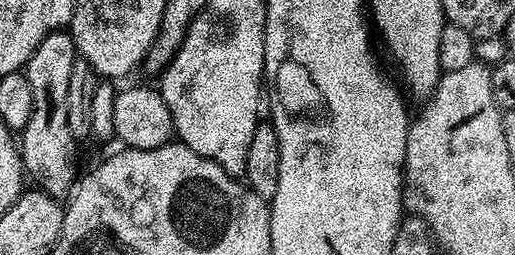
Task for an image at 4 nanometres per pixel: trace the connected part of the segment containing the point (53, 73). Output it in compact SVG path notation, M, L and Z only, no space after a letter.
M56 32L37 44L37 52L33 52L25 67L29 88L33 88L33 112L29 124L21 131L23 168L30 177L31 174L35 177L34 185L38 189L56 200L66 199L77 182L74 158L77 140L69 132L69 120L65 116L69 72L73 72L76 57L70 33Z

